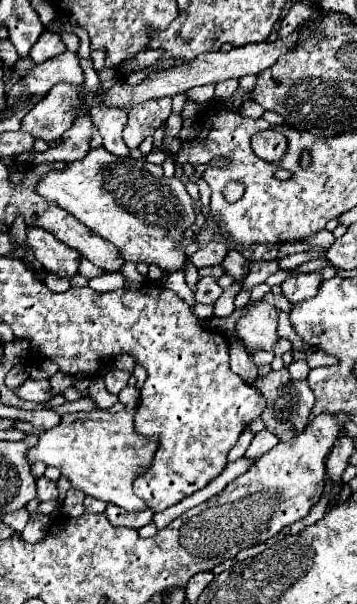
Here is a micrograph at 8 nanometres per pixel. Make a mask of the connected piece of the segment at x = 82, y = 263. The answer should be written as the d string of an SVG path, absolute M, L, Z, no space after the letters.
M79 255L79 269L78 273L85 276L88 280L100 275L103 273L102 269L99 269L97 266L93 265L87 258L83 255Z

